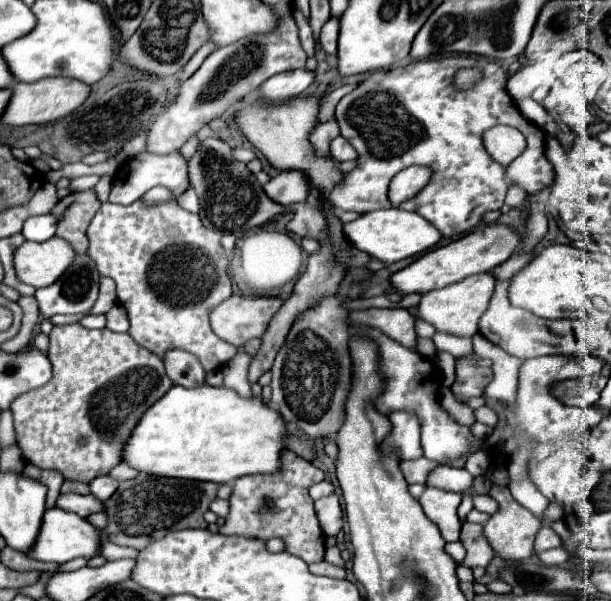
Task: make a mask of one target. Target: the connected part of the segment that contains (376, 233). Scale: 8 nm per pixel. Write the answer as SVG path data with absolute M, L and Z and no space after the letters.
M399 208L367 212L361 218L345 224L343 232L355 248L359 248L359 250L367 252L371 258L377 258L387 264L427 252L441 240L439 230L435 226L431 226L431 222L427 222L423 216L419 216L415 212L403 212Z

